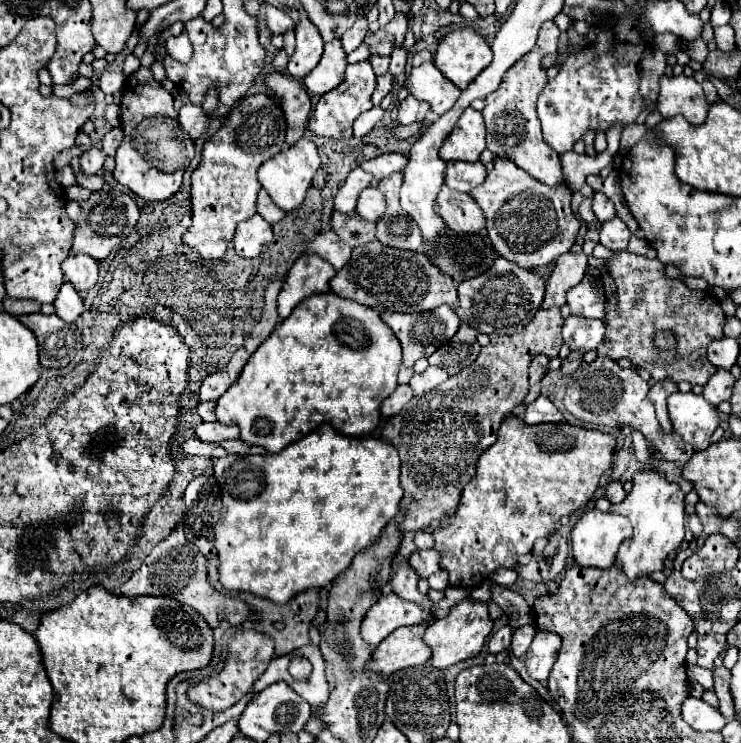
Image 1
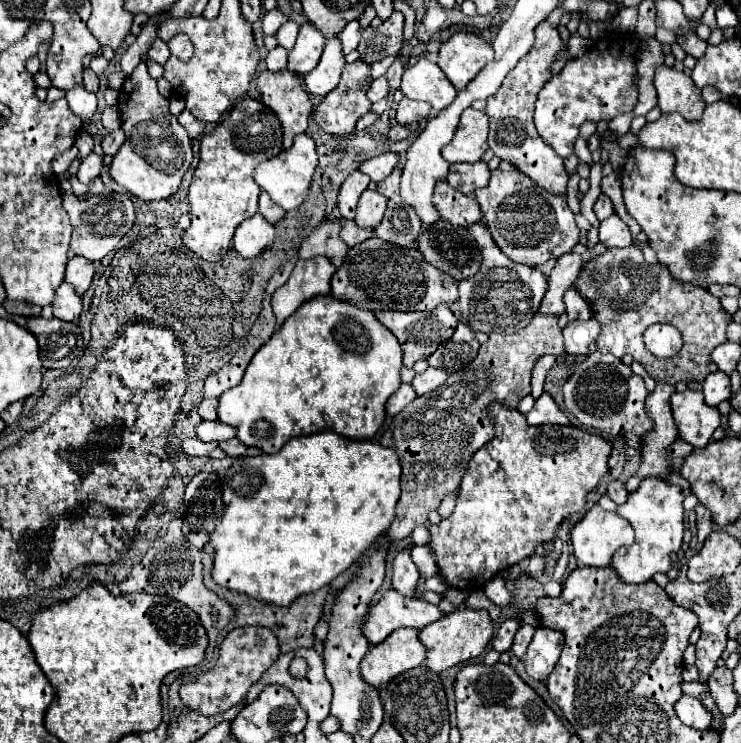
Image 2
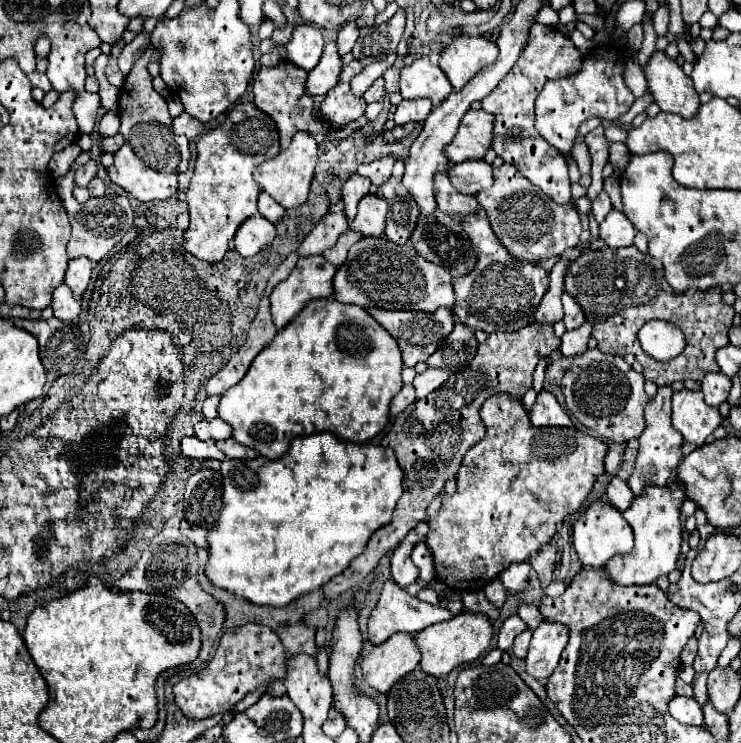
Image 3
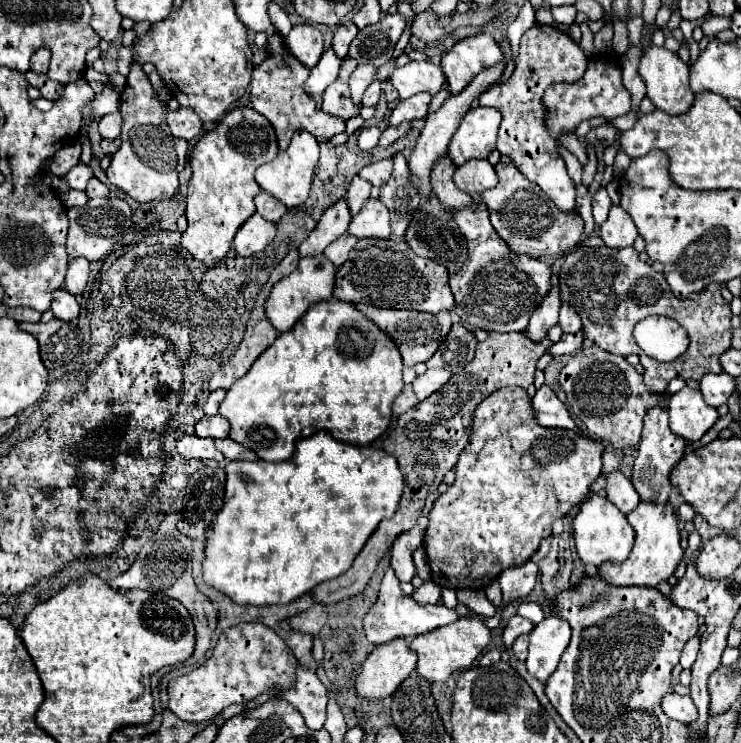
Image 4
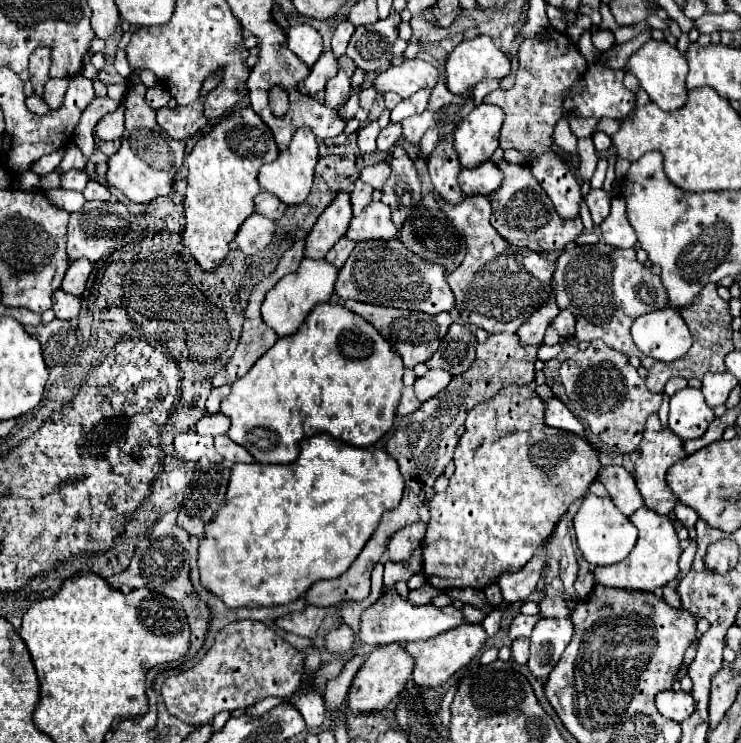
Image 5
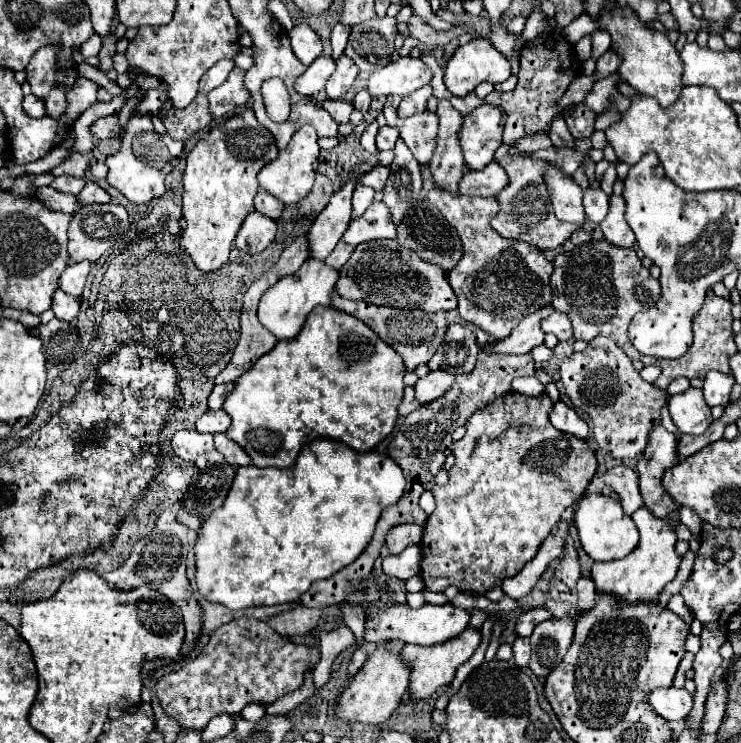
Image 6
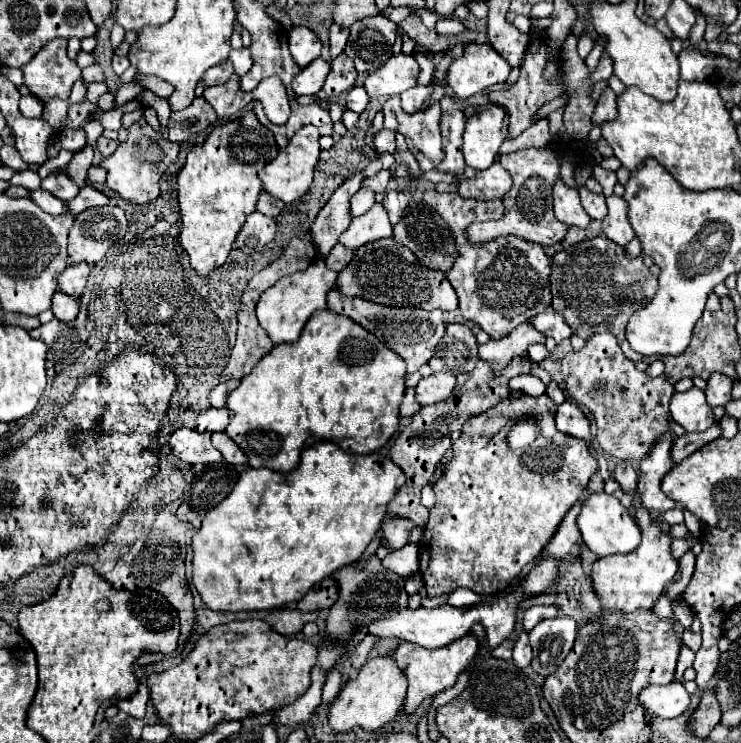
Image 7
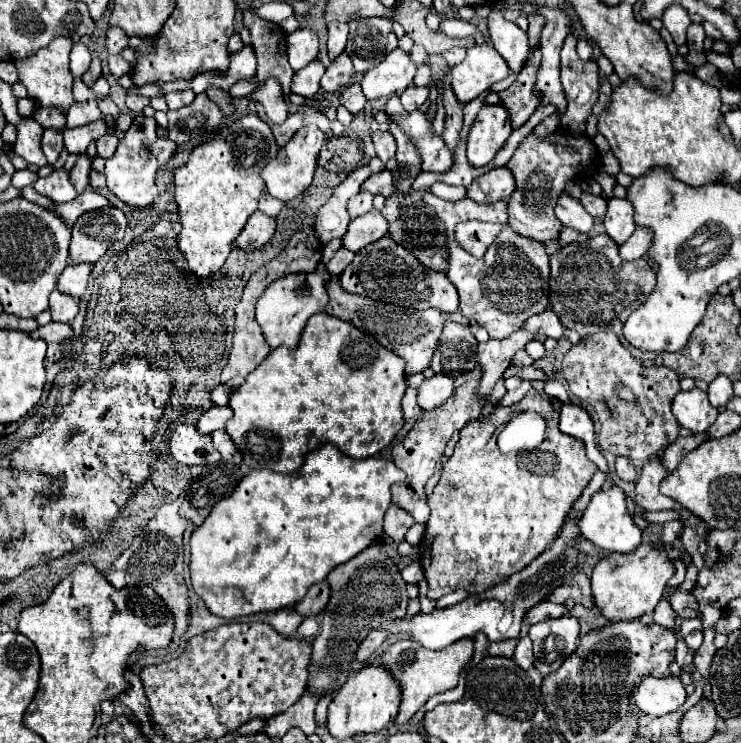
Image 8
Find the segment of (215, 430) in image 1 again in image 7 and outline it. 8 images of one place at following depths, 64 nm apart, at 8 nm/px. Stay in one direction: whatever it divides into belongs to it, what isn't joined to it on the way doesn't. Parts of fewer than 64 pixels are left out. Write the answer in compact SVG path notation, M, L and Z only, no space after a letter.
M210 408L198 416L198 432L224 432L232 412L228 408Z

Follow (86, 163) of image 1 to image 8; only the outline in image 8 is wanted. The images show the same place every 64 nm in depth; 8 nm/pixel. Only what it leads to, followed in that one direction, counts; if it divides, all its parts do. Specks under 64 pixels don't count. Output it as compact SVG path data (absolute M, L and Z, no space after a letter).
M66 168L54 170L54 172L52 172L50 176L46 176L46 178L38 178L38 182L34 184L34 188L36 188L40 194L48 196L50 200L54 200L56 204L68 202L68 200L72 200L74 196L78 196L76 190L74 190L74 186L72 186L70 180L68 180L68 170L66 170Z

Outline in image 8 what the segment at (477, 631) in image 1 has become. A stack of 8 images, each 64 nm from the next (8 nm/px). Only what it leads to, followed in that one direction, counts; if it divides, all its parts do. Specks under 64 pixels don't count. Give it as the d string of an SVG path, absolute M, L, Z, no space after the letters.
M462 638L444 650L428 650L414 640L398 640L396 644L392 644L388 652L382 654L382 664L394 674L394 678L400 682L402 688L402 704L396 724L408 722L434 694L456 688L460 672L472 660L472 652L474 652L472 638Z

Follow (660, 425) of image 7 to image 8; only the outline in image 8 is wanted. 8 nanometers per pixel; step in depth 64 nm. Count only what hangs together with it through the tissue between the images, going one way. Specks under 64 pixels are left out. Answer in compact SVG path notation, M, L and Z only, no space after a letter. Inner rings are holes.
M596 332L572 346L562 360L562 374L568 382L570 394L576 396L582 406L588 406L596 412L600 420L598 444L604 452L626 456L634 462L646 462L678 438L680 424L670 410L672 398L680 392L680 380L676 378L676 372L666 366L644 368L642 362L632 358L628 348L618 342L614 332ZM616 384L632 388L636 402L628 404L620 400L614 392Z

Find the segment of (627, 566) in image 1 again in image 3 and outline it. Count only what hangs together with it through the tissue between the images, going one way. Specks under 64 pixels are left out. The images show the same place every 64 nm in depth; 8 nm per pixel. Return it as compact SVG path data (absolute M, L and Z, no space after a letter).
M648 486L640 496L636 496L628 510L622 512L624 520L632 526L636 544L628 556L614 556L608 560L606 570L616 584L630 586L630 584L654 584L658 576L666 576L676 568L676 560L680 554L682 544L682 520L680 520L680 506L684 502L682 488L668 488L668 486Z

